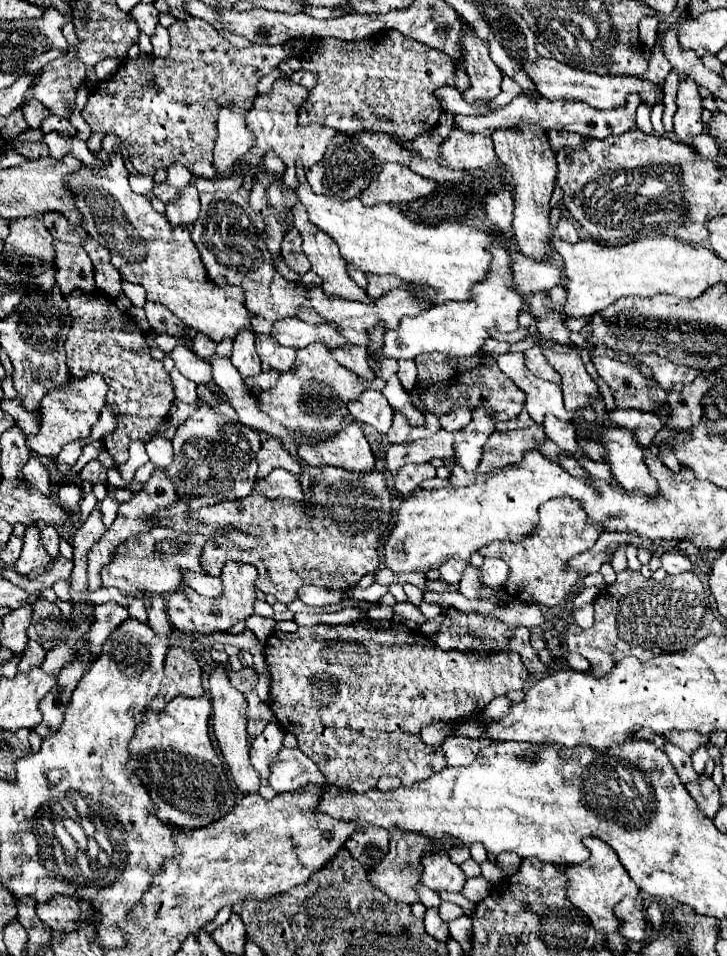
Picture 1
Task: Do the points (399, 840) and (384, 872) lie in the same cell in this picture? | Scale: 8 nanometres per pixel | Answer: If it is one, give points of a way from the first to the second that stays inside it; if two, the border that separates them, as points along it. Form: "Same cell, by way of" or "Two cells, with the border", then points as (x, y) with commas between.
Same cell, by way of (398, 860)

